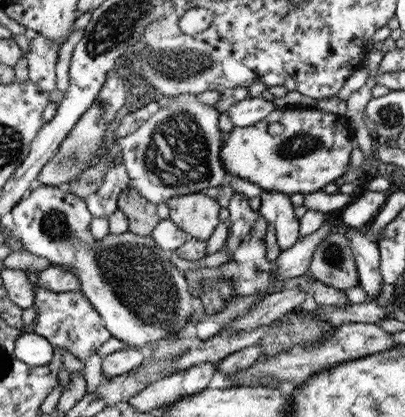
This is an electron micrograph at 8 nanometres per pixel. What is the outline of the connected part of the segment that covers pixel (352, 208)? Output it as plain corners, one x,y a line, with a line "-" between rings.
362,189
359,196
347,205
343,225
355,228
368,225
383,203
385,203
384,192

